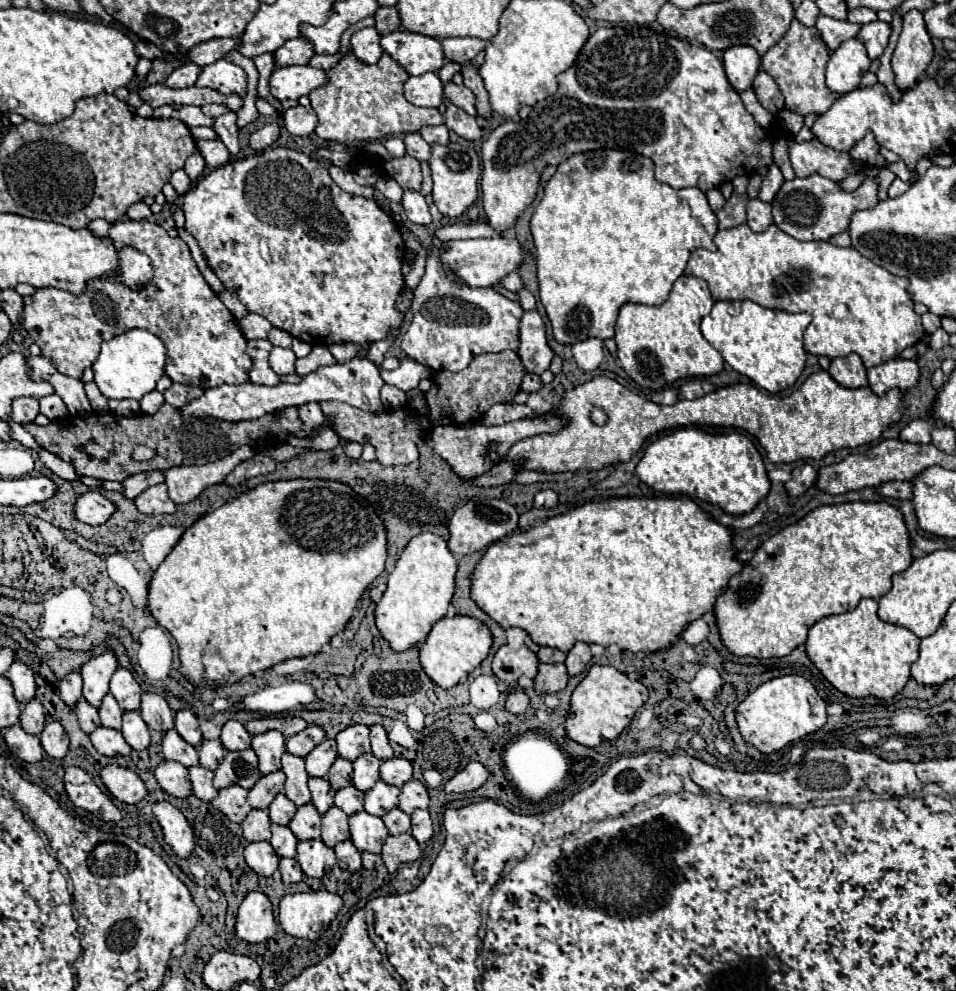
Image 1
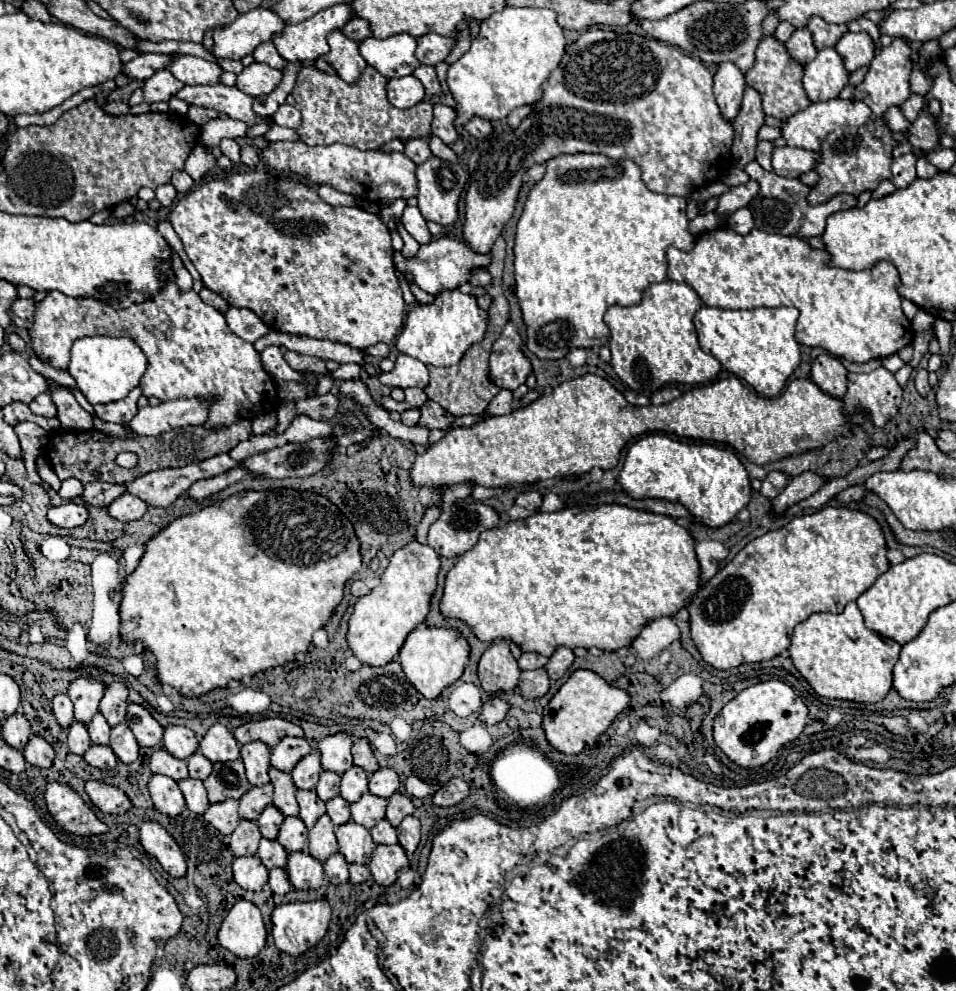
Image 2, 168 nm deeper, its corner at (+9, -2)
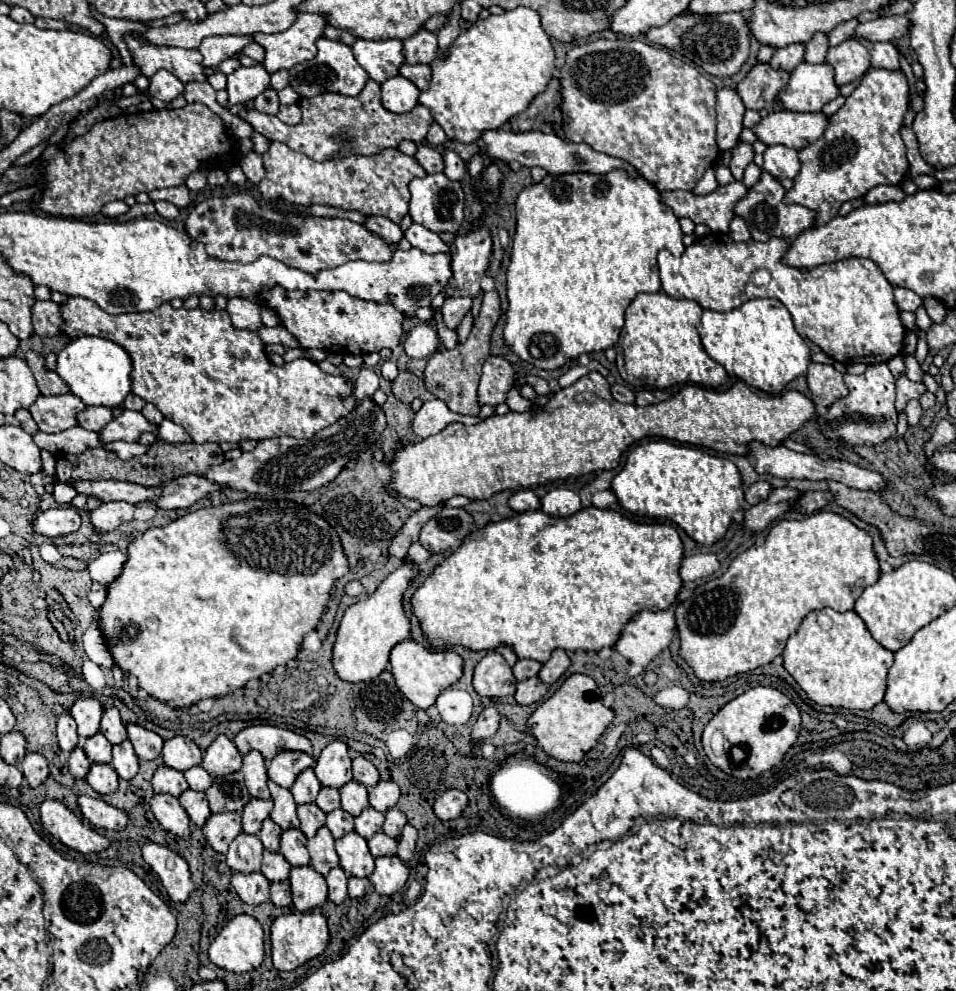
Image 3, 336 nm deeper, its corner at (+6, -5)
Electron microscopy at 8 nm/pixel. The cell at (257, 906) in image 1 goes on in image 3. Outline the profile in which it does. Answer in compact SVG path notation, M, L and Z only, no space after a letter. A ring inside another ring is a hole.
M235 915L209 947L209 959L233 973L253 971L263 963L263 927L251 915Z

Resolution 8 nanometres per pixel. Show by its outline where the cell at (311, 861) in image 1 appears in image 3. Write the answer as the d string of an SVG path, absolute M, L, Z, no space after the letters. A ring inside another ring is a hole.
M311 865L293 867L289 883L291 883L291 893L293 893L293 905L297 911L315 909L327 899L325 877L317 873Z

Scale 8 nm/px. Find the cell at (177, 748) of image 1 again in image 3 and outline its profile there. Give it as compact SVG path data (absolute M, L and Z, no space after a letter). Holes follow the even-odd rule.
M161 765L161 767L157 767L157 771L153 775L153 789L155 789L155 793L171 793L171 795L179 797L185 789L189 789L189 785L181 771Z

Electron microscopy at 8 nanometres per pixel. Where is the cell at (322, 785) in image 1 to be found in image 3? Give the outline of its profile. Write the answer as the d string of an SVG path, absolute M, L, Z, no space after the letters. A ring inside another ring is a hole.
M305 803L297 807L297 815L301 821L301 831L305 837L313 837L319 827L325 825L325 811L317 807L317 803Z

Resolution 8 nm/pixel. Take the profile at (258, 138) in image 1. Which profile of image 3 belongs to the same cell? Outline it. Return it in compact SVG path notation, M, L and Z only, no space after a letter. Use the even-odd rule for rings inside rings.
M247 153L241 161L241 167L243 167L243 173L247 175L247 179L251 183L259 183L263 177L265 177L265 169L263 169L263 161L261 161L261 155L259 153Z

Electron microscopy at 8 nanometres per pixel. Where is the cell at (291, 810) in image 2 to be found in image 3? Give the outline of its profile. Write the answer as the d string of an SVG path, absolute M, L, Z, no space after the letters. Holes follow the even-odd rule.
M269 781L269 789L271 789L271 797L275 801L275 807L271 811L271 819L281 827L281 829L289 829L289 827L299 827L299 819L297 819L297 803L291 795L289 789L279 787L277 783Z

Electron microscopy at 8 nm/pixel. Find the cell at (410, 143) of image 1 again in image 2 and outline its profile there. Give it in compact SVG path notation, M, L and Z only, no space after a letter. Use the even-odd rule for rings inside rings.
M420 138L408 140L404 154L406 154L414 164L422 164L424 160L428 160L428 158L432 156L432 152L430 152L430 148L428 148L428 142L426 142L426 140L420 140Z

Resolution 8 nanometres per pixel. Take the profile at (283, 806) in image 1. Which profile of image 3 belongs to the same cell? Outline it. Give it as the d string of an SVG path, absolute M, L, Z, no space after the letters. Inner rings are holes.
M265 819L263 827L259 831L259 839L265 845L267 851L279 851L279 839L281 839L281 827L273 819Z

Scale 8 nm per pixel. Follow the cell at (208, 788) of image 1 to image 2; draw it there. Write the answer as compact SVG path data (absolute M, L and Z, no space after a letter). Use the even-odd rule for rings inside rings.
M186 778L178 782L184 798L186 798L186 806L190 812L202 814L206 812L206 808L210 806L208 798L206 798L206 788L202 784L202 780L194 780L194 778Z

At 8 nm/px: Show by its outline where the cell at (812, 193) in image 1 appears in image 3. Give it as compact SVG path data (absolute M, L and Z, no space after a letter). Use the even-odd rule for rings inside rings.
M763 171L759 183L749 189L749 193L737 203L735 215L741 215L745 223L751 227L751 237L757 241L769 241L771 237L783 237L783 239L795 239L803 231L815 227L817 213L803 207L803 205L785 205L783 203L785 189L771 173Z

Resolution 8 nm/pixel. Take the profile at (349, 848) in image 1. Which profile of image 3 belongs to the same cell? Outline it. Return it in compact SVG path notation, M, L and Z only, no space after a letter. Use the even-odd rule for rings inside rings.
M335 867L329 871L329 875L325 877L327 885L329 885L329 899L333 903L343 903L343 899L347 897L347 875L341 867Z

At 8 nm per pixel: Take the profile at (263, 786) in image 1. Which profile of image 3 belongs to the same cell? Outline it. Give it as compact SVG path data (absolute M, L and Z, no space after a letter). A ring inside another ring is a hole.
M253 797L241 811L241 815L243 815L243 831L251 833L251 835L257 835L259 829L261 829L261 823L271 813L271 807L273 807L273 799L255 799Z

